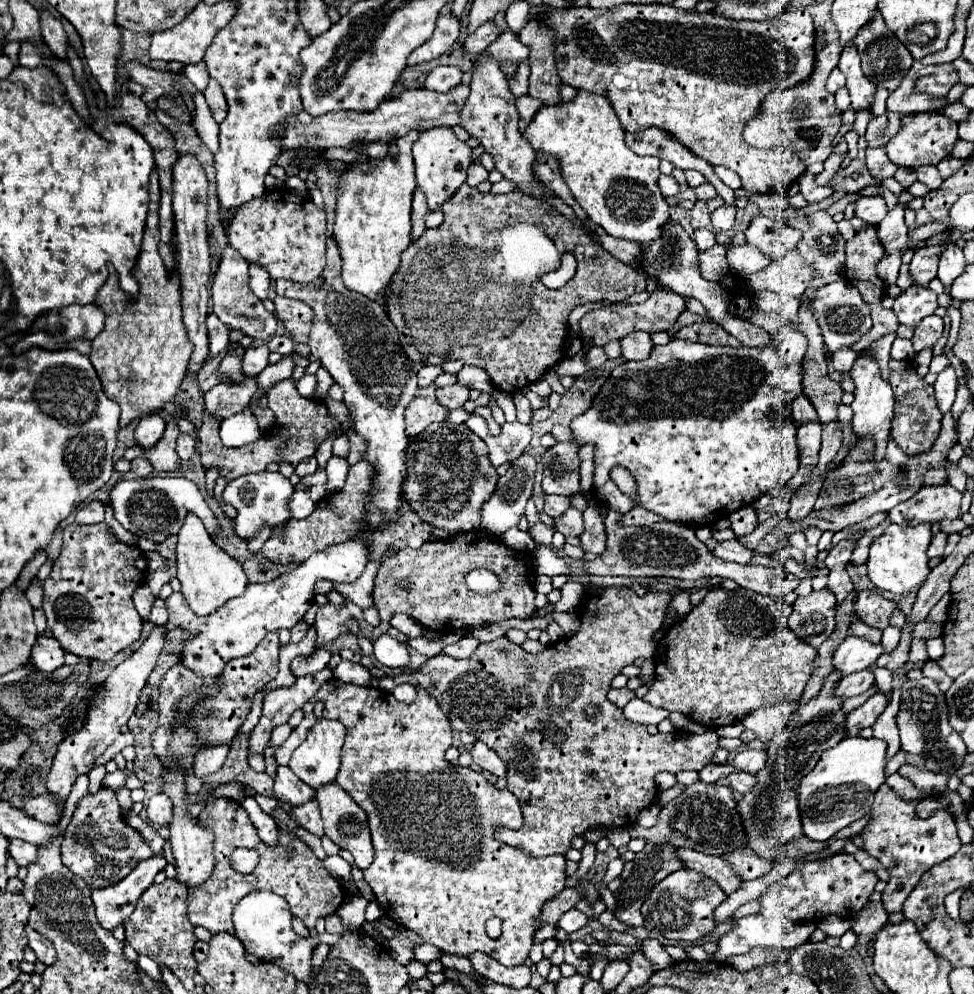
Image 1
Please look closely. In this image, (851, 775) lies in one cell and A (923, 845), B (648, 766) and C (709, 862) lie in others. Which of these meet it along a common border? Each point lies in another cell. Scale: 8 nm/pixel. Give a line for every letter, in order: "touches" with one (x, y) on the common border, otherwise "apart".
A: touches (875, 793)
B: apart
C: apart

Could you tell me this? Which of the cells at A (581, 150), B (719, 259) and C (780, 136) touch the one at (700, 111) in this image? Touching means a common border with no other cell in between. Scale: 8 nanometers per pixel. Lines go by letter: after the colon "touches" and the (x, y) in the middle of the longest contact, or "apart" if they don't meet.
A: touches (609, 104)
B: apart
C: touches (759, 111)

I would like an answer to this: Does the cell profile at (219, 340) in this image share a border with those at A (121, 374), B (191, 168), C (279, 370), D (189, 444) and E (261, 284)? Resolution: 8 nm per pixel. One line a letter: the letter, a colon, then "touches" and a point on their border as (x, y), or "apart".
A: apart
B: touches (208, 335)
C: apart
D: apart
E: apart

